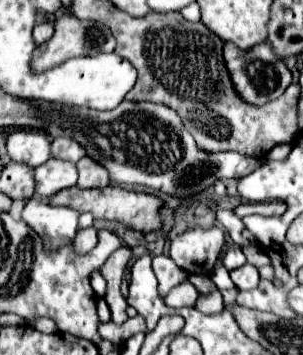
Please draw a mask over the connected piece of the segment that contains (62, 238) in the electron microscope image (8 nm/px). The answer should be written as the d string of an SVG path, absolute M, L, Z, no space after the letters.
M29 199L21 217L39 235L39 239L43 239L43 245L49 251L71 245L77 233L79 213L69 207L53 207L49 203Z

